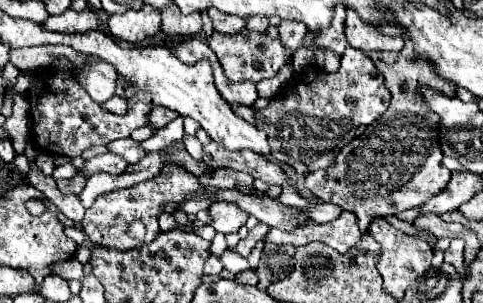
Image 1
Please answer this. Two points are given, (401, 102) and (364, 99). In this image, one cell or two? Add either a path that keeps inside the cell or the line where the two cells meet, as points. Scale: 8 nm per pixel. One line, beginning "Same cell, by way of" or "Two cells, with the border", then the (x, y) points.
Two cells, with the border (366, 126), (374, 124), (380, 117), (383, 117), (391, 103), (391, 93), (385, 86), (384, 76), (374, 65), (370, 57), (368, 57), (367, 52)

